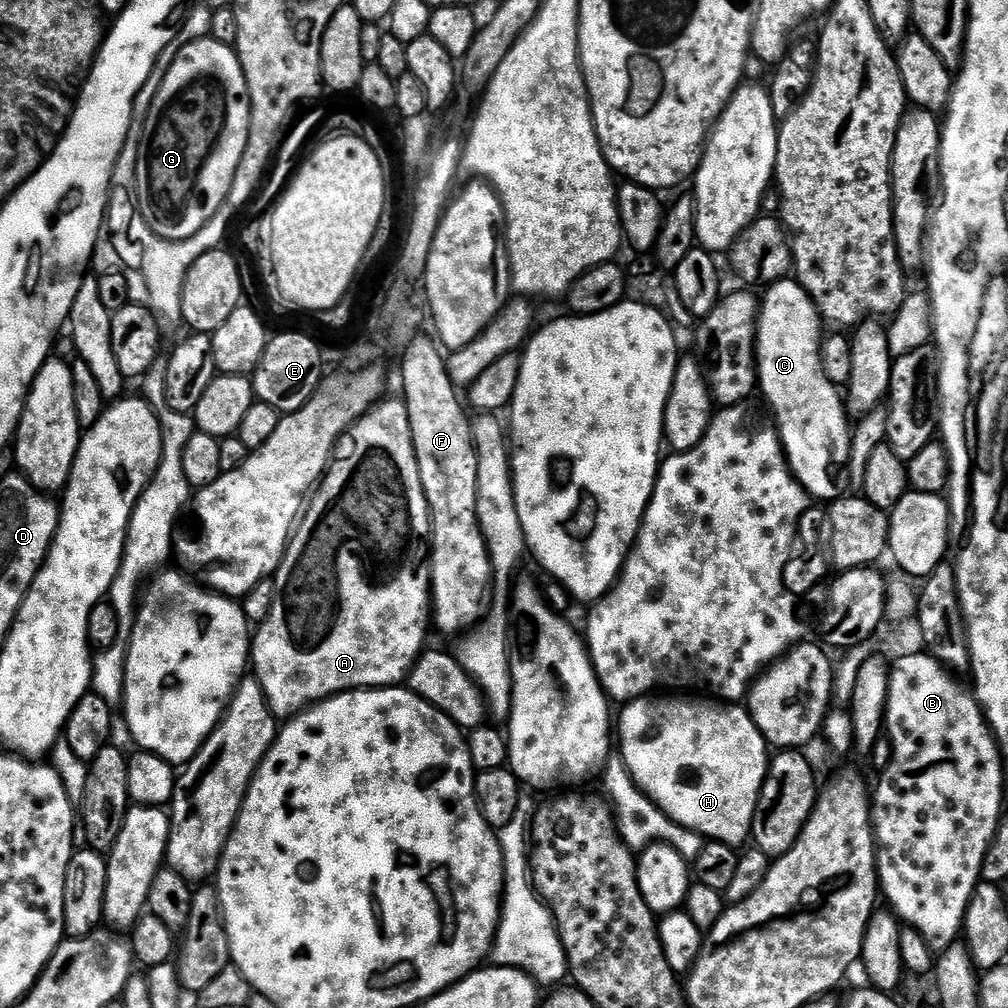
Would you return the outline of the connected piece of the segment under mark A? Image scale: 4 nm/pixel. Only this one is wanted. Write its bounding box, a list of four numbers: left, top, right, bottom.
[250,399,432,717]

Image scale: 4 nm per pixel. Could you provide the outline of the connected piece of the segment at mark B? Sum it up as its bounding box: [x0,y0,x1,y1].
[872,654,1004,953]

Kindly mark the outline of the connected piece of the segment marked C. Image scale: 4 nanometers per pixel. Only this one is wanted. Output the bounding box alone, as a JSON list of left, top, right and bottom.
[756,278,853,502]

